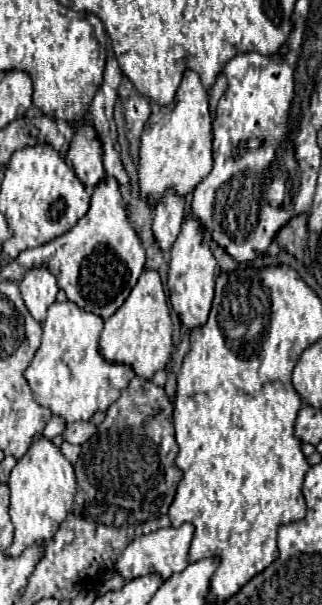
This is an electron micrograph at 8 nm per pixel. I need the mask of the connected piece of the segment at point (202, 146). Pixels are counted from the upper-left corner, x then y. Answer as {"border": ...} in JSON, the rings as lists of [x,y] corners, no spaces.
{"border":[[[185,70],[181,86],[175,94],[175,100],[167,106],[157,108],[145,124],[141,134],[141,152],[139,152],[139,184],[143,196],[157,204],[165,190],[175,188],[181,196],[193,190],[211,170],[211,112],[209,112],[209,92],[199,80],[195,70]]]}

